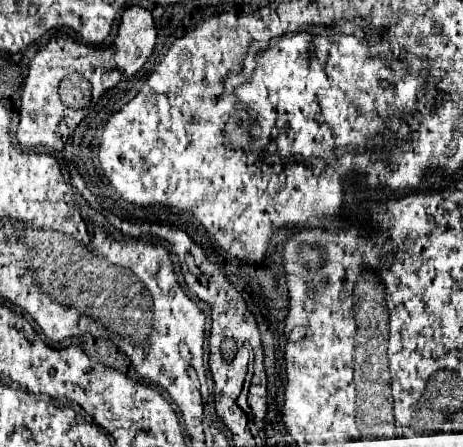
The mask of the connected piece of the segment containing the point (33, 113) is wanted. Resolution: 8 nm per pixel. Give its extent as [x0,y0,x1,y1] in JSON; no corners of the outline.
[17,51,85,151]

